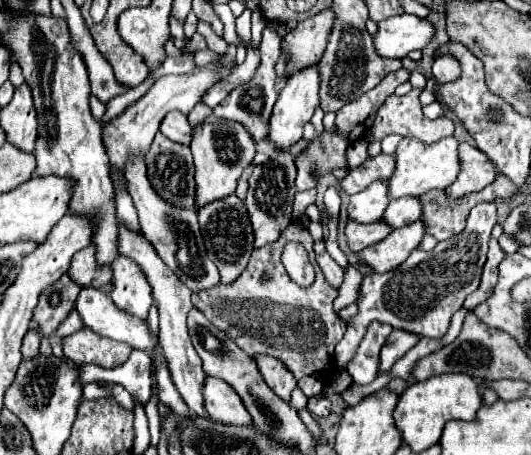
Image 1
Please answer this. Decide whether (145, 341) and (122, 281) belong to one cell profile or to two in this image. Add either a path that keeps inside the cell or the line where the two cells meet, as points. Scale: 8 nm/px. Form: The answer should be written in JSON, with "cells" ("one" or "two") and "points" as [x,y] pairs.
{"cells":"two","points":[[108,291],[113,303],[117,307],[131,312],[136,317],[147,320]]}

